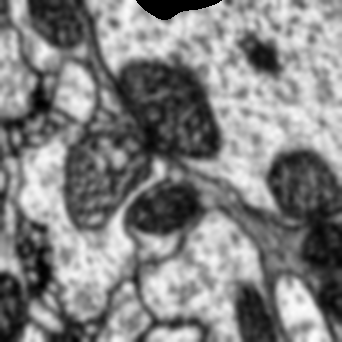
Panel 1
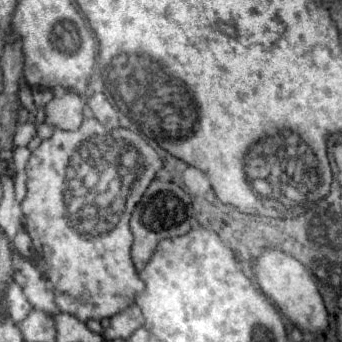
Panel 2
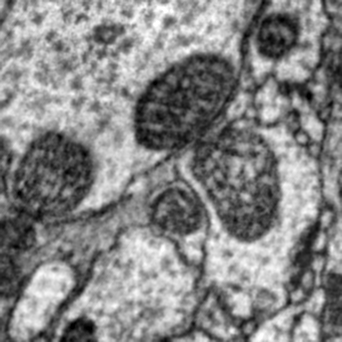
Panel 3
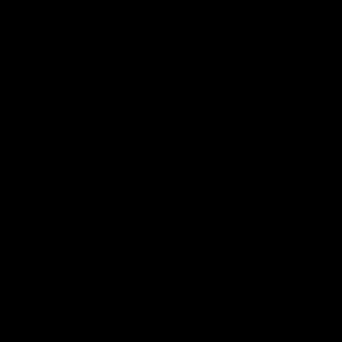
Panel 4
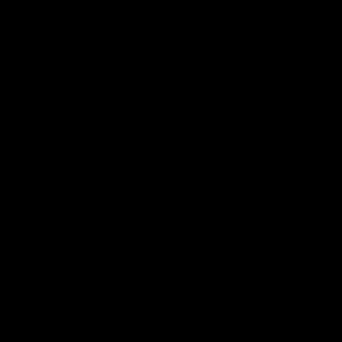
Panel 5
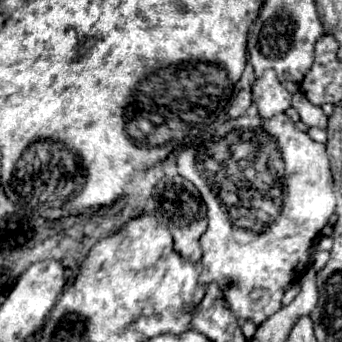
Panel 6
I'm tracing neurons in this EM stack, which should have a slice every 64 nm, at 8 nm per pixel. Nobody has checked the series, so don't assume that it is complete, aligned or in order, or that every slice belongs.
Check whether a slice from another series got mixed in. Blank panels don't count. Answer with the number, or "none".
none

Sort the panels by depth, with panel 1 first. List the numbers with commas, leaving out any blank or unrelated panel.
1, 6, 3, 2

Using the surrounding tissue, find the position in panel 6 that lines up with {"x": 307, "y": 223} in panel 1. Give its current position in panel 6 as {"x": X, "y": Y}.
{"x": 32, "y": 217}

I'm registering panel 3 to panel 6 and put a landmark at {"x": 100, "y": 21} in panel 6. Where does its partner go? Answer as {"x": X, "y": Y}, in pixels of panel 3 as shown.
{"x": 108, "y": 21}

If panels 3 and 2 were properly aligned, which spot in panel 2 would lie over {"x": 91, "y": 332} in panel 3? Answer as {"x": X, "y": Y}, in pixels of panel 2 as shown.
{"x": 250, "y": 332}

